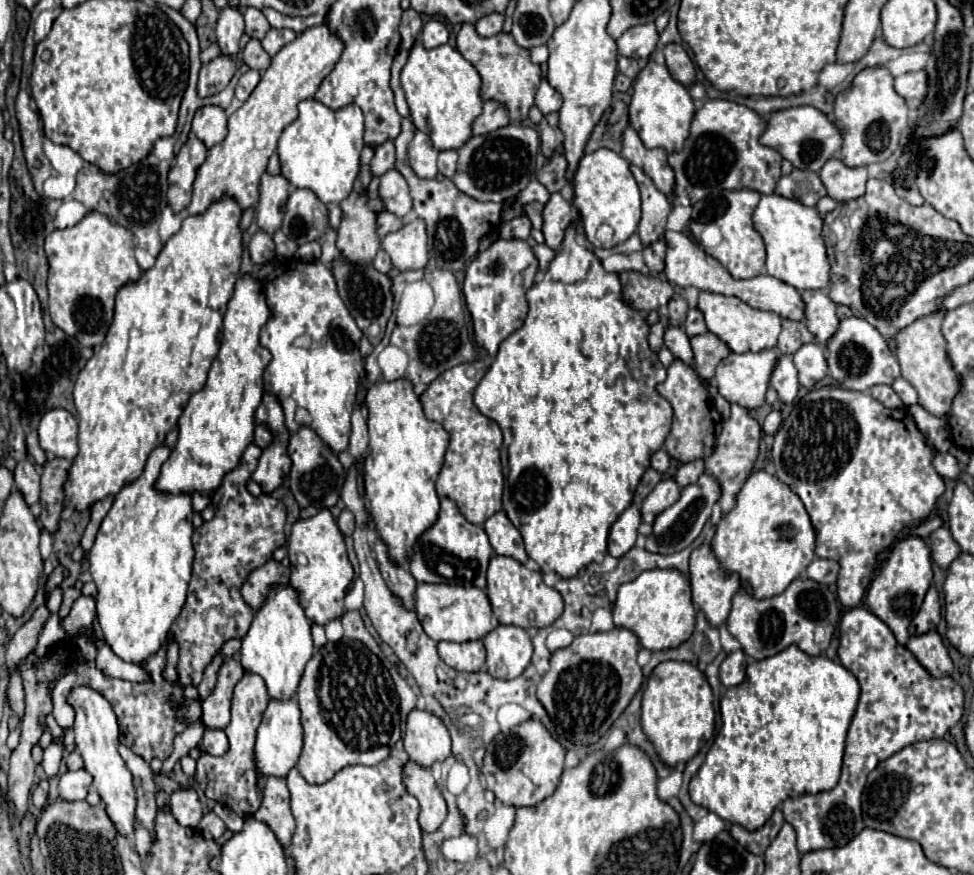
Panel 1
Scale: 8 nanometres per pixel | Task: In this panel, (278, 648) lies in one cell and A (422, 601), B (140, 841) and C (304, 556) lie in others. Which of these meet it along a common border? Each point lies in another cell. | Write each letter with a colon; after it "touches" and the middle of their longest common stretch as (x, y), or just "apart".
A: apart
B: apart
C: touches (299, 602)

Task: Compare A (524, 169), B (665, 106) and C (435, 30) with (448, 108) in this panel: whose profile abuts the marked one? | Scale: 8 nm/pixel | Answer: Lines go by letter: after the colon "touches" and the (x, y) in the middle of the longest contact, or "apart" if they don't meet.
A: touches (464, 142)
B: apart
C: touches (434, 46)

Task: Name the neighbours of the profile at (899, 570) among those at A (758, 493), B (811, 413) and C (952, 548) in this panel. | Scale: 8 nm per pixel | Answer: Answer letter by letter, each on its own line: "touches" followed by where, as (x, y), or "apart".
A: apart
B: touches (870, 582)
C: touches (929, 550)

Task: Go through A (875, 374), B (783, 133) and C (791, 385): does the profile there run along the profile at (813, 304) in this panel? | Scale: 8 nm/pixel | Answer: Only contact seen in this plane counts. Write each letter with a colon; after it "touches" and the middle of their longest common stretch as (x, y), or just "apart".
A: touches (833, 333)
B: apart
C: apart

